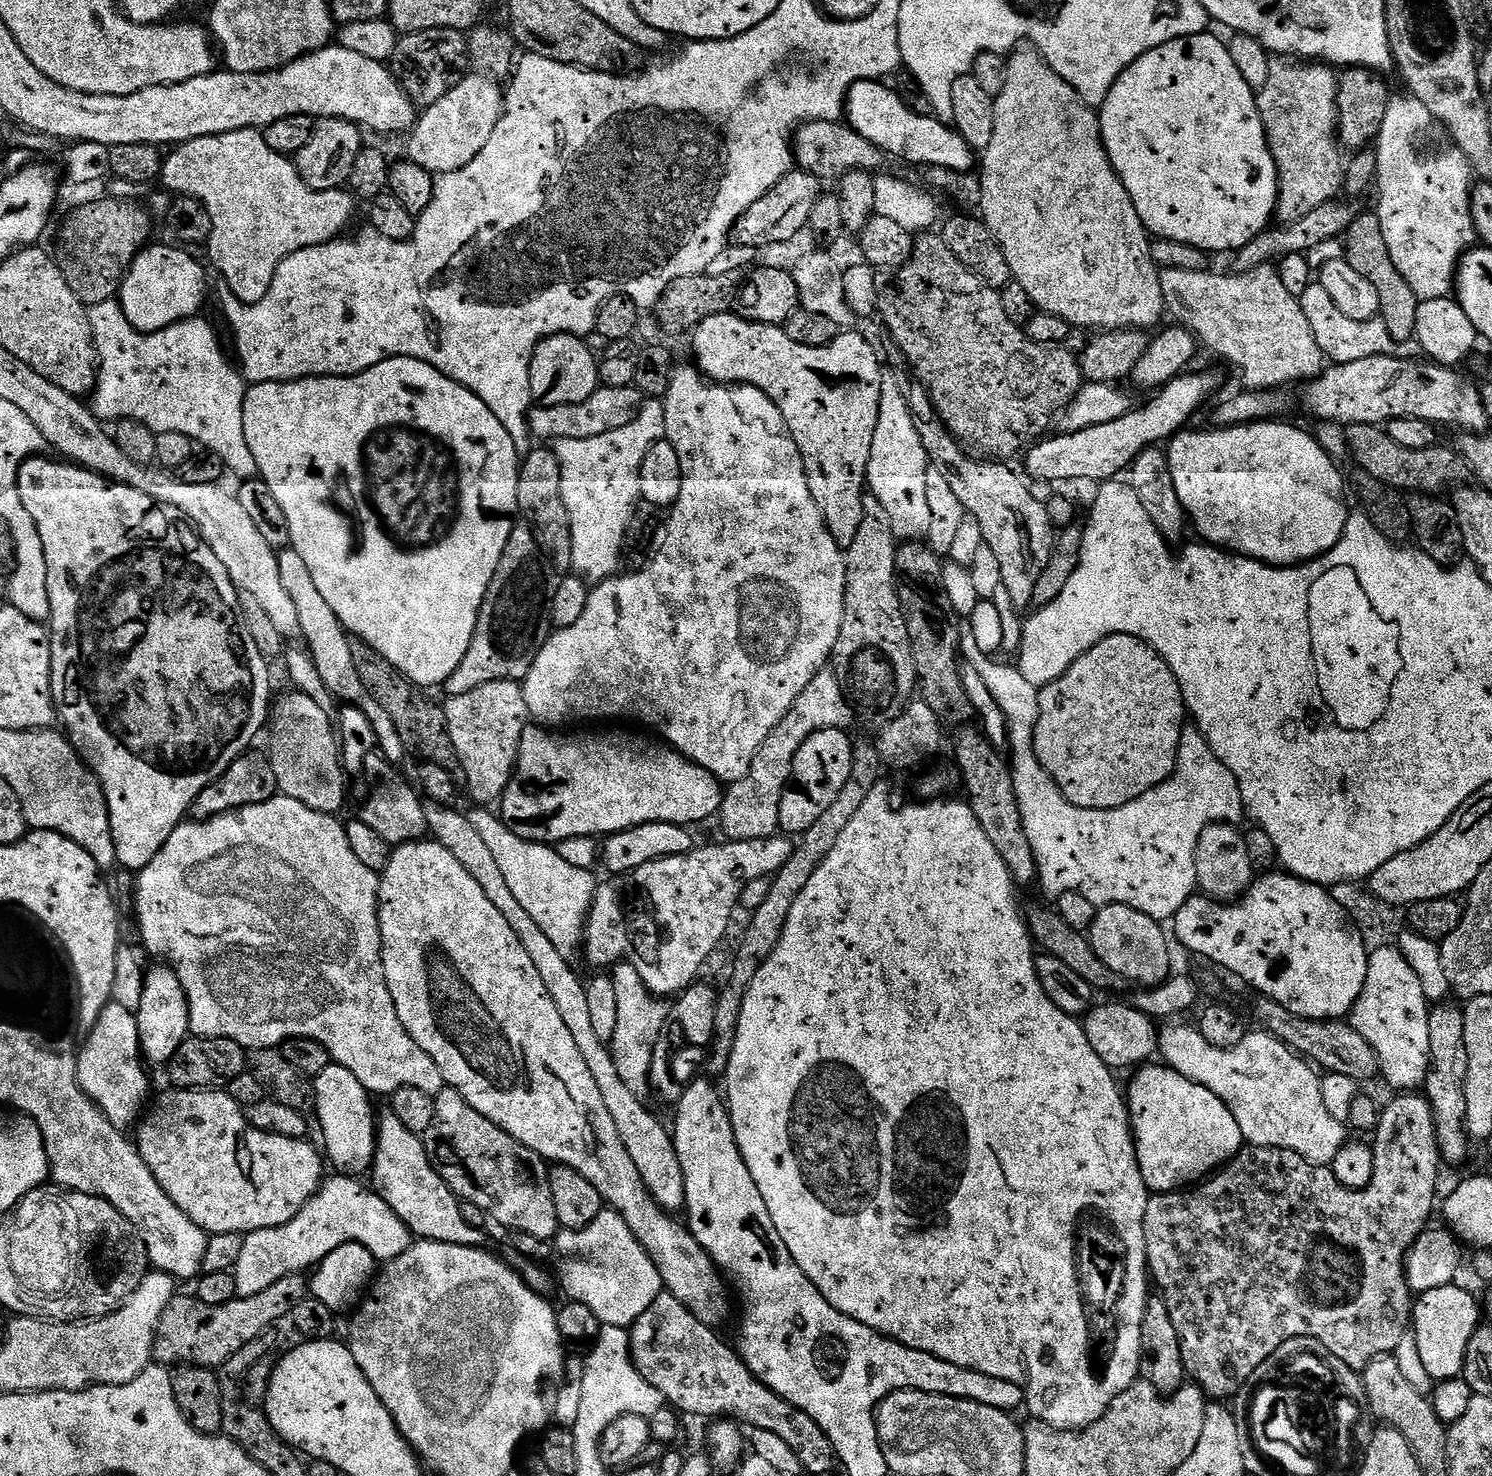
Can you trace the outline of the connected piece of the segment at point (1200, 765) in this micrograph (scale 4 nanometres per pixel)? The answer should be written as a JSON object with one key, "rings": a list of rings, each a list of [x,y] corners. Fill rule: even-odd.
{"rings":[[[970,630],[961,631],[960,650],[963,659],[968,659],[967,663],[971,668],[978,670],[982,682],[986,682],[990,698],[998,702],[998,710],[1002,710],[1006,718],[1008,731],[1006,752],[1010,757],[1014,794],[1018,798],[1022,826],[1026,830],[1026,838],[1030,840],[1030,850],[1034,852],[1038,888],[1041,888],[1049,898],[1067,892],[1081,892],[1097,906],[1121,904],[1130,906],[1155,920],[1171,921],[1197,891],[1196,851],[1198,838],[1202,838],[1202,830],[1206,830],[1211,824],[1236,826],[1240,824],[1240,819],[1242,821],[1245,819],[1244,803],[1236,776],[1230,774],[1230,770],[1217,758],[1214,750],[1210,750],[1204,735],[1195,726],[1186,726],[1178,742],[1176,768],[1166,782],[1154,786],[1149,792],[1142,794],[1142,798],[1126,802],[1126,806],[1106,810],[1074,806],[1062,794],[1054,778],[1046,774],[1046,770],[1036,757],[1034,734],[1040,713],[1040,689],[1034,686],[1034,682],[1022,678],[1019,667],[1012,665],[1011,668],[1008,664],[999,664],[999,659],[982,654]]]}

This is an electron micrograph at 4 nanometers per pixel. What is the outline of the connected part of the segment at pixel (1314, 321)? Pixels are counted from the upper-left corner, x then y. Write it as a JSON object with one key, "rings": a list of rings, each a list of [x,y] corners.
{"rings":[[[1313,282],[1298,299],[1302,314],[1306,314],[1306,322],[1310,322],[1310,330],[1314,330],[1314,338],[1318,338],[1318,346],[1332,364],[1349,364],[1378,356],[1397,356],[1401,360],[1417,360],[1424,356],[1420,342],[1413,338],[1399,345],[1379,318],[1366,322],[1347,318],[1318,282]]]}

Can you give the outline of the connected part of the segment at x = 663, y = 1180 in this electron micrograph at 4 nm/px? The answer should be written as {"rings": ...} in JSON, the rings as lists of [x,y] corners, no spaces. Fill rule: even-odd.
{"rings":[[[431,802],[425,803],[429,835],[436,843],[446,846],[448,852],[470,872],[470,878],[482,886],[482,894],[490,898],[490,902],[498,909],[498,914],[510,922],[510,930],[518,934],[518,942],[522,942],[522,950],[530,954],[530,962],[534,962],[538,974],[542,978],[542,986],[554,998],[554,1006],[558,1006],[558,1015],[562,1022],[566,1022],[566,1030],[574,1037],[578,1046],[578,1054],[586,1058],[586,1066],[590,1066],[590,1074],[594,1074],[594,1082],[598,1082],[598,1090],[602,1090],[602,1102],[606,1102],[606,1110],[610,1110],[610,1118],[614,1118],[614,1126],[618,1126],[618,1138],[622,1138],[622,1146],[630,1153],[634,1166],[638,1166],[638,1174],[642,1174],[642,1182],[648,1193],[656,1200],[656,1207],[663,1208],[669,1214],[680,1214],[684,1207],[684,1175],[682,1166],[678,1162],[676,1141],[673,1133],[668,1132],[660,1125],[659,1120],[639,1101],[637,1093],[631,1092],[618,1078],[618,1066],[614,1066],[614,1058],[609,1047],[598,1038],[594,1026],[590,1023],[590,1006],[587,1003],[588,993],[585,981],[579,980],[575,972],[568,966],[569,960],[558,951],[554,942],[542,934],[538,922],[526,914],[526,910],[518,903],[518,898],[510,890],[506,877],[498,867],[498,862],[490,854],[490,849],[482,842],[478,830],[467,818],[465,813],[456,812],[457,809],[438,805]],[[680,1212],[680,1213],[676,1213]]]}

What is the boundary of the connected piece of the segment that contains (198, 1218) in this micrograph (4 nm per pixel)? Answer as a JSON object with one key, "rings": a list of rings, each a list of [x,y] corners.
{"rings":[[[168,1090],[168,1093],[150,1108],[135,1129],[136,1149],[146,1166],[150,1166],[162,1190],[166,1190],[169,1198],[209,1234],[247,1234],[288,1224],[320,1189],[322,1177],[325,1175],[325,1161],[321,1153],[316,1153],[308,1145],[307,1139],[291,1140],[251,1128],[245,1109],[239,1108],[227,1091]]]}

